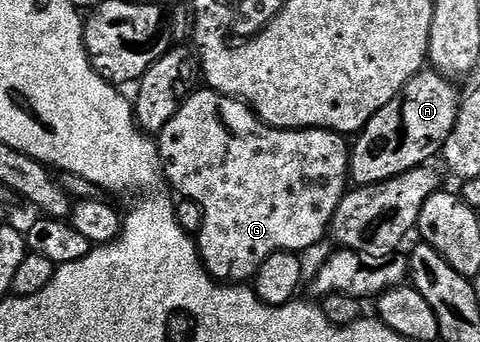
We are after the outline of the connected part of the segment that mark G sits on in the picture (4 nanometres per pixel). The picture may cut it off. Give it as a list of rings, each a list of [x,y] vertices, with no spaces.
[[[211,89],[200,90],[193,90],[182,105],[182,109],[178,109],[178,113],[174,113],[174,117],[170,117],[170,121],[158,132],[162,175],[165,180],[168,178],[169,185],[178,194],[193,199],[204,210],[204,224],[200,227],[200,235],[198,234],[198,246],[200,248],[200,258],[203,259],[204,268],[209,275],[225,285],[244,285],[257,275],[259,267],[271,254],[276,254],[279,251],[304,253],[307,247],[322,242],[324,235],[326,239],[334,213],[346,197],[346,188],[350,183],[350,147],[335,131],[272,127],[269,123],[263,123],[259,115],[247,103],[243,103],[241,99],[232,99],[228,95],[223,95]]]

